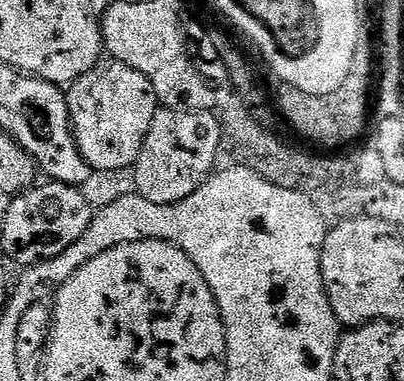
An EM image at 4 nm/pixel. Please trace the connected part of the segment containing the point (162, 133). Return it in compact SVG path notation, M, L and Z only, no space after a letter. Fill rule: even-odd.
M161 107L151 121L151 129L147 129L147 137L143 141L143 149L139 153L135 166L132 168L133 183L136 194L142 195L152 203L178 203L191 193L199 190L214 174L218 166L217 155L222 154L220 118L216 119L213 111L172 111L170 107Z

